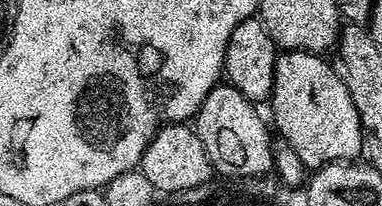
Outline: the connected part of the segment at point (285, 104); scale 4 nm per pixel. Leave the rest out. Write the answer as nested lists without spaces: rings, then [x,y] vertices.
[[[288,50],[279,53],[274,69],[274,92],[268,99],[268,106],[274,109],[274,122],[278,125],[281,141],[296,148],[296,156],[304,160],[307,168],[326,166],[330,162],[354,160],[363,153],[364,131],[356,104],[344,88],[344,80],[337,69],[325,62],[322,54],[309,54],[307,50]]]

